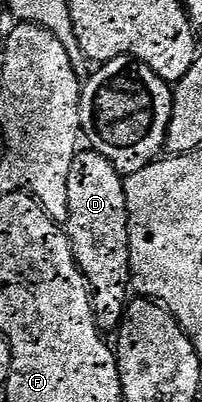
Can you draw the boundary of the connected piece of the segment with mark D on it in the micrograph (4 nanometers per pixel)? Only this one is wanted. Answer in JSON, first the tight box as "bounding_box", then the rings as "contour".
{"bounding_box":[63,150,129,325],"contour":[[[78,150],[66,168],[63,200],[67,221],[63,226],[63,245],[72,264],[79,270],[84,288],[86,285],[91,292],[99,293],[95,303],[99,307],[105,306],[102,319],[107,325],[114,325],[124,313],[129,299],[129,290],[125,286],[126,242],[122,232],[123,179],[110,158],[99,151],[90,150]]]}

